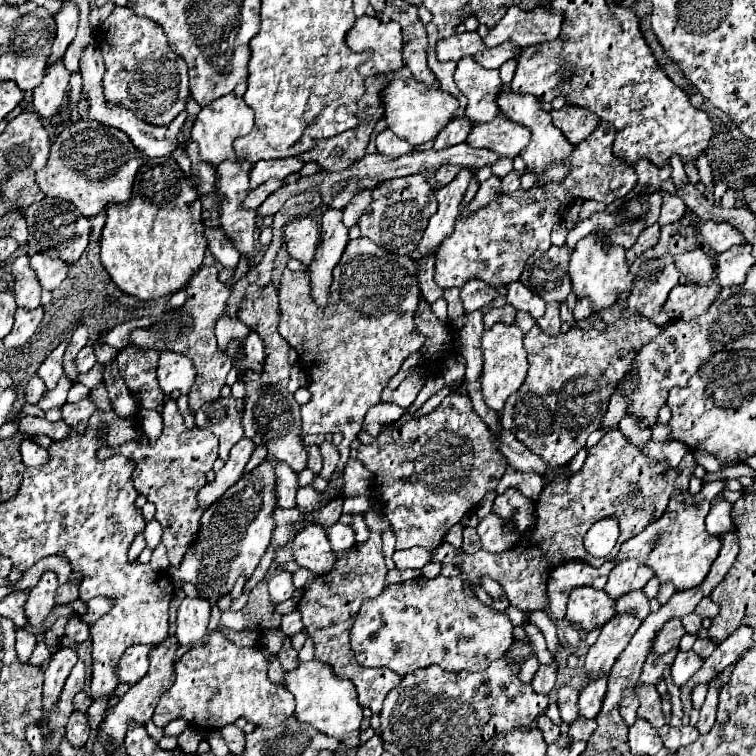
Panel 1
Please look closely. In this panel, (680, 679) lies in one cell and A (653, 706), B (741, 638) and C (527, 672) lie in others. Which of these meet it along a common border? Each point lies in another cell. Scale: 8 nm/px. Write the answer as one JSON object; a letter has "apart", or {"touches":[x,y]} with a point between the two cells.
{"A":"apart","B":{"touches":[694,674]},"C":"apart"}

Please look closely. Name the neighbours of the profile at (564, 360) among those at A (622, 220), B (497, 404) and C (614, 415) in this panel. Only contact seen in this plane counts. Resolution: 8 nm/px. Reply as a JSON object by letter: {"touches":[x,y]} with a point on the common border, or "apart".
{"A":"apart","B":{"touches":[526,373]},"C":{"touches":[607,408]}}

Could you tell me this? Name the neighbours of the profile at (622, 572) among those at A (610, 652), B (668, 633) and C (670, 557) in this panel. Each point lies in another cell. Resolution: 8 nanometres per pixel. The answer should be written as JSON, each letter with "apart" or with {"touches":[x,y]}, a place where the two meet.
{"A":"apart","B":"apart","C":{"touches":[640,562]}}

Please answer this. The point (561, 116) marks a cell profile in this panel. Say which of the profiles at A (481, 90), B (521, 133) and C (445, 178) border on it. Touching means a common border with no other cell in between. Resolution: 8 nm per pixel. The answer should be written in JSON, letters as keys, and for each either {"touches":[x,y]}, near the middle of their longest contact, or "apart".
{"A":"apart","B":"apart","C":"apart"}

